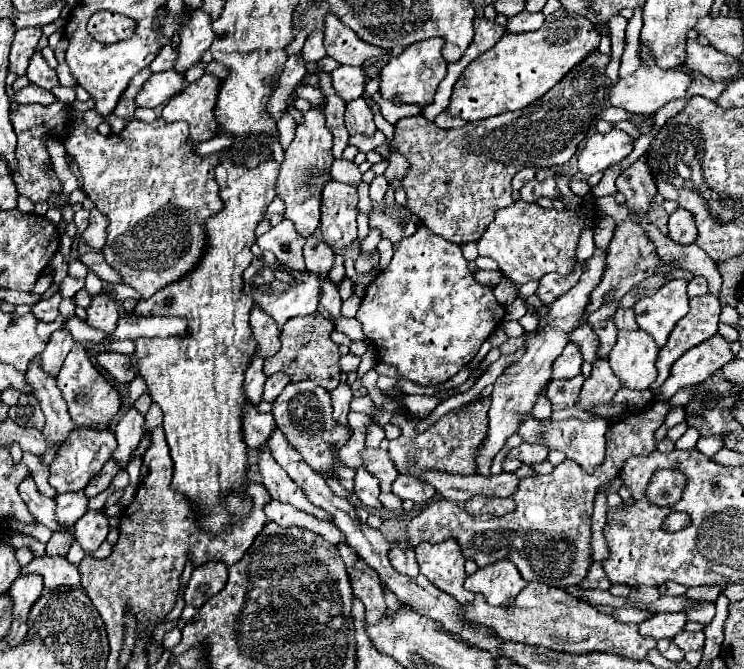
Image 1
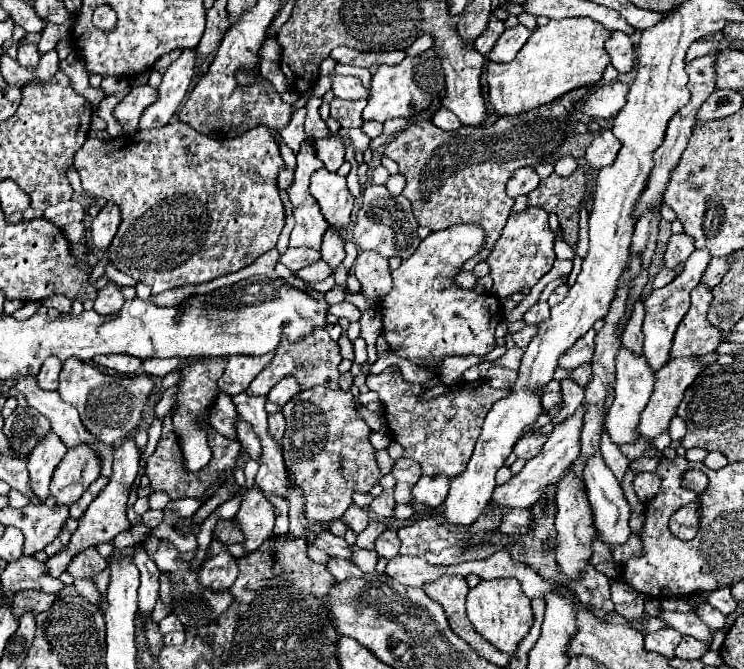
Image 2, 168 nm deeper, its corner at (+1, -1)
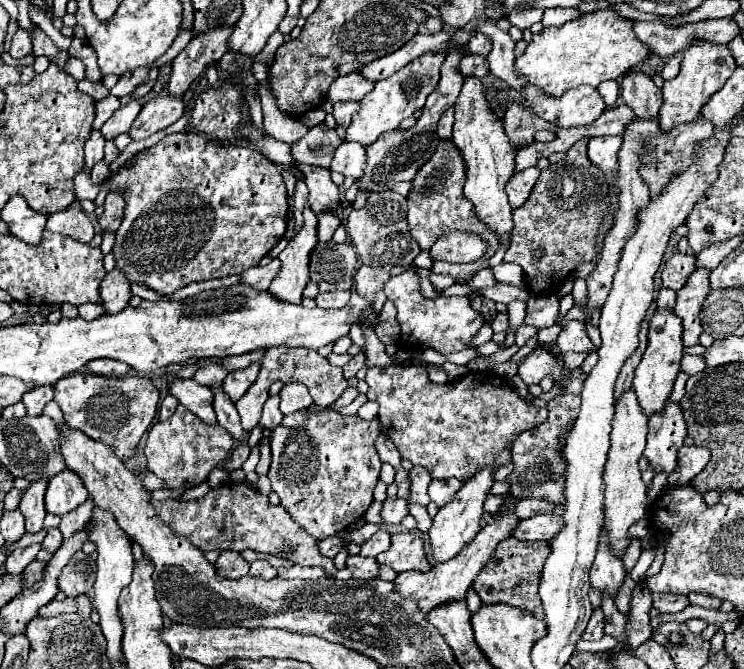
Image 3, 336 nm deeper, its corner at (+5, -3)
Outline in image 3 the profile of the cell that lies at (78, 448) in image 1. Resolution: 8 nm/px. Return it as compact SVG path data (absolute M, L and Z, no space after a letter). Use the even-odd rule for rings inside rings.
M59 473L59 477L53 477L47 485L45 511L53 515L65 515L87 499L87 489L83 489L83 483L79 477L75 477L75 473Z

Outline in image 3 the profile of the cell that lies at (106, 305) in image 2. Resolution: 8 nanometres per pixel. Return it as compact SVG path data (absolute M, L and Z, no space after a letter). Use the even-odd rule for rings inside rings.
M115 267L105 275L101 283L101 299L107 313L121 313L129 305L131 283L125 273L121 273L121 269Z

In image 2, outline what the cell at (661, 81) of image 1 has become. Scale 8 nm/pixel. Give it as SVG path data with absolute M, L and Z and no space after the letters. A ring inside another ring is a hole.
M621 81L607 83L587 97L583 105L583 113L591 117L613 119L627 105L627 93L629 93L629 85Z

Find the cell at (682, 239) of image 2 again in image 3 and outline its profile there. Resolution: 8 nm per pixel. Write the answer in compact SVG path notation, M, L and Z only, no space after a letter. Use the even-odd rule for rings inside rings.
M675 253L663 273L661 273L661 279L663 279L663 287L667 289L673 289L673 291L679 291L685 283L687 283L687 277L693 273L695 269L695 257L693 255L683 255L683 253Z

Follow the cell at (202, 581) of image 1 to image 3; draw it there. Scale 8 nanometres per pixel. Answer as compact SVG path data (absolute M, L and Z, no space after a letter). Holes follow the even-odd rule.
M223 551L215 567L217 567L217 573L225 579L241 579L249 571L249 563L237 551Z

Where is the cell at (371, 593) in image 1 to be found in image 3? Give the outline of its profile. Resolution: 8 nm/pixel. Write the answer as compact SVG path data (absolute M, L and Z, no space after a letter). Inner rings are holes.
M223 483L217 489L211 489L205 497L199 499L165 499L165 501L153 501L157 515L171 527L175 535L187 537L193 545L197 545L203 551L245 551L253 549L257 553L265 555L279 555L285 557L297 565L305 567L323 567L327 575L337 573L333 559L323 557L317 549L317 543L313 537L307 537L295 521L291 521L291 515L283 507L273 507L267 501L267 495L259 493L249 483Z

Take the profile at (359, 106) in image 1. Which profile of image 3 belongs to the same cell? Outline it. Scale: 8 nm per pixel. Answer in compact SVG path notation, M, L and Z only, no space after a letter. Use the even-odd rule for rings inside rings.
M337 101L333 107L333 117L339 125L347 127L347 125L351 125L351 117L353 117L355 109L359 109L359 105L355 101Z

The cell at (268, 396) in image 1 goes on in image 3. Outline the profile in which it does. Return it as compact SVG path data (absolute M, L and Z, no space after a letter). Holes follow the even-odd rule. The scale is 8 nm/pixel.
M295 383L295 385L285 385L281 389L281 405L279 409L285 413L285 415L291 415L295 411L301 411L301 409L309 409L313 405L313 399L311 395L307 393L307 387Z

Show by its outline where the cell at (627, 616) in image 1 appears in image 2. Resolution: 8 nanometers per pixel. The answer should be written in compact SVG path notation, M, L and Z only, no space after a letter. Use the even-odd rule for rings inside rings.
M659 611L657 615L661 621L665 621L669 627L679 629L683 635L691 635L701 641L711 641L711 629L691 613L675 613L675 611Z

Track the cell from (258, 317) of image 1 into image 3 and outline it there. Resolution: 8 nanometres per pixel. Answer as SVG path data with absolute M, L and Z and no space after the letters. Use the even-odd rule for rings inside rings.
M253 363L247 369L231 371L227 375L227 379L223 381L223 389L225 389L225 393L229 393L231 401L239 401L247 393L249 385L255 383L255 379L259 375L259 369L261 369L261 365L259 363Z

